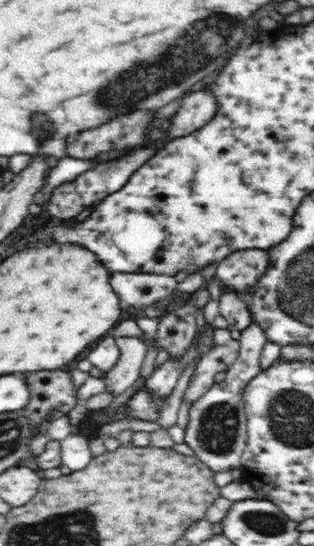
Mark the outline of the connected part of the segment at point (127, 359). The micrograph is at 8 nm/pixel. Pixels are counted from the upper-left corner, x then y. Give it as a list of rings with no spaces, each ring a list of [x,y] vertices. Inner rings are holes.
[[[114,336],[114,342],[119,347],[120,357],[116,365],[104,373],[104,382],[106,382],[106,391],[112,392],[115,397],[140,377],[140,367],[148,347],[142,339],[132,336]]]

